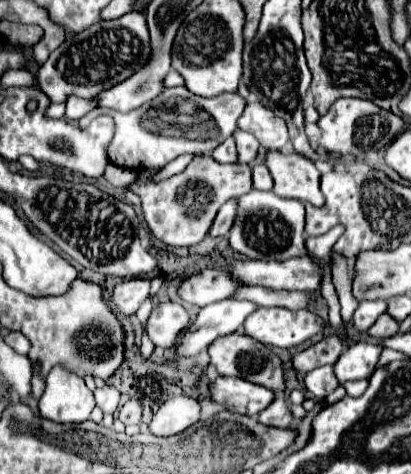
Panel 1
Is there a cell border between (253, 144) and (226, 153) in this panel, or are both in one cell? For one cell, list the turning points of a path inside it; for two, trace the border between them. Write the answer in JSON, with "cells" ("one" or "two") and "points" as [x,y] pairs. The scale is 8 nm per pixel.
{"cells":"two","points":[[233,136],[234,140],[236,141],[237,162]]}

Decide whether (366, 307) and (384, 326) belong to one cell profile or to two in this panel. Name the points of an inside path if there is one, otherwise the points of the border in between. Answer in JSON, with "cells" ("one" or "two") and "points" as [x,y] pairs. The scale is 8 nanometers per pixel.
{"cells":"two","points":[[365,336],[366,332],[369,330],[369,327],[372,327],[373,323],[375,323],[375,321],[377,321],[377,319],[383,313],[386,312]]}

